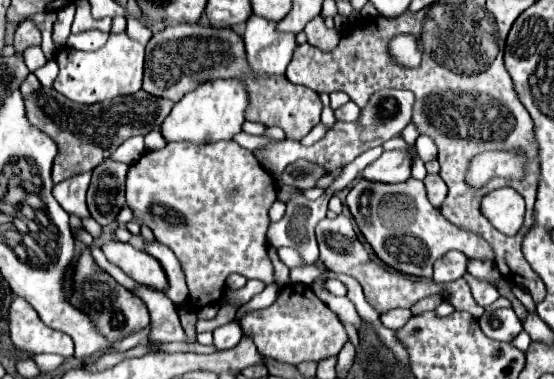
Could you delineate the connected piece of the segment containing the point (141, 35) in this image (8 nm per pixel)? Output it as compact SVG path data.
M128 18L128 28L126 28L126 32L130 34L130 38L134 38L134 40L138 40L138 42L142 42L142 44L146 44L146 42L152 38L150 28L142 26L138 20L132 20L132 18Z

